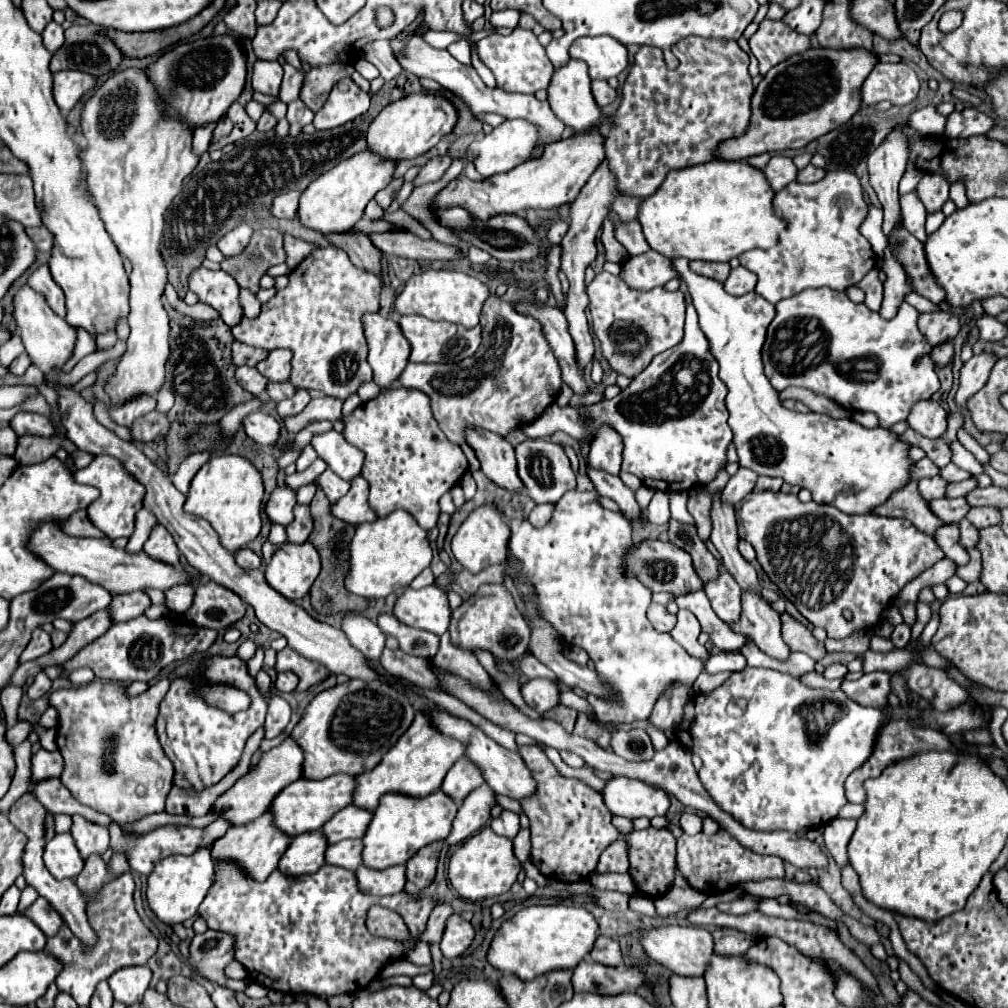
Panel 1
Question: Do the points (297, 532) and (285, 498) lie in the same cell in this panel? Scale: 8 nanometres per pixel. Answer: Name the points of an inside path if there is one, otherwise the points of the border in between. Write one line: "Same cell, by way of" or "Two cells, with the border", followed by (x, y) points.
Two cells, with the border (286, 526), (289, 525), (289, 523), (293, 522), (293, 511), (295, 505), (298, 502)

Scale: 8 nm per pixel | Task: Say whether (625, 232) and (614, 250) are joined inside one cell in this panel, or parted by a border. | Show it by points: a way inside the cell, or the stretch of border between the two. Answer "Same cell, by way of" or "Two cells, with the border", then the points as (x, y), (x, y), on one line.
Two cells, with the border (610, 216), (610, 220), (614, 225), (615, 237), (627, 249), (630, 256)

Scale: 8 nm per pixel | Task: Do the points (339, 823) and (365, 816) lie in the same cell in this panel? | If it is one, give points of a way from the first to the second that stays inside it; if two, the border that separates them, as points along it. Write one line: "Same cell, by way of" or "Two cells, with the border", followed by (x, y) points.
Same cell, by way of (352, 819)

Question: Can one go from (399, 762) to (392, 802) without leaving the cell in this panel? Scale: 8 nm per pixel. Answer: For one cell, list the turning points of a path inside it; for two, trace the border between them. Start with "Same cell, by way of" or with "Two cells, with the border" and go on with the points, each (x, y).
Two cells, with the border (372, 812), (379, 806), (381, 797), (384, 797), (387, 793), (400, 793), (402, 796), (420, 799), (440, 790)

